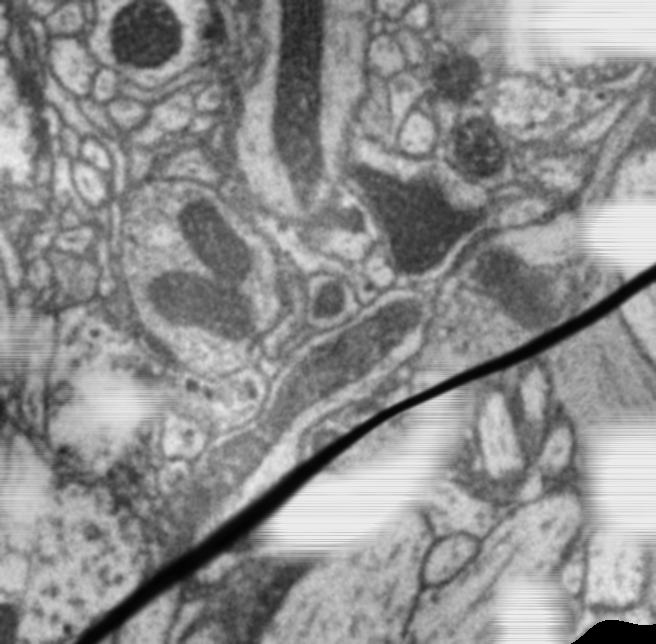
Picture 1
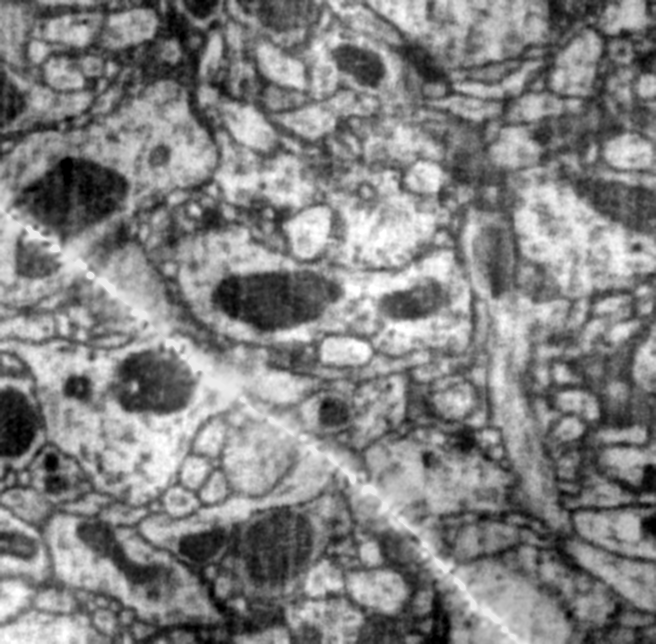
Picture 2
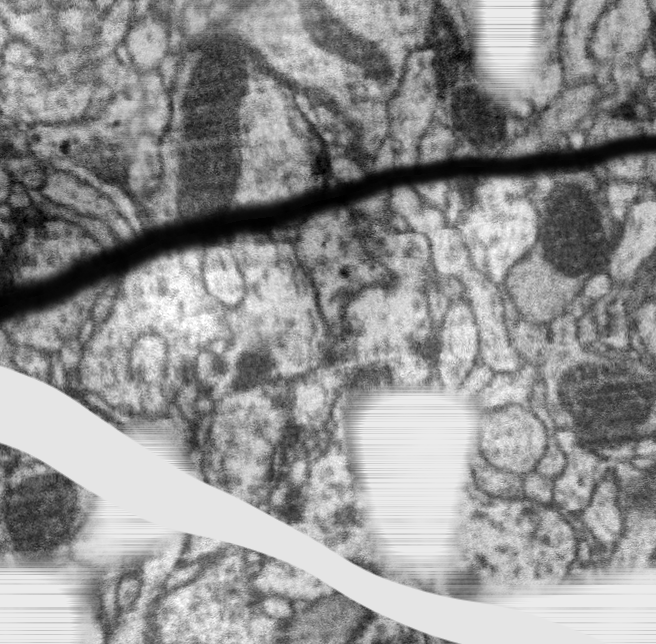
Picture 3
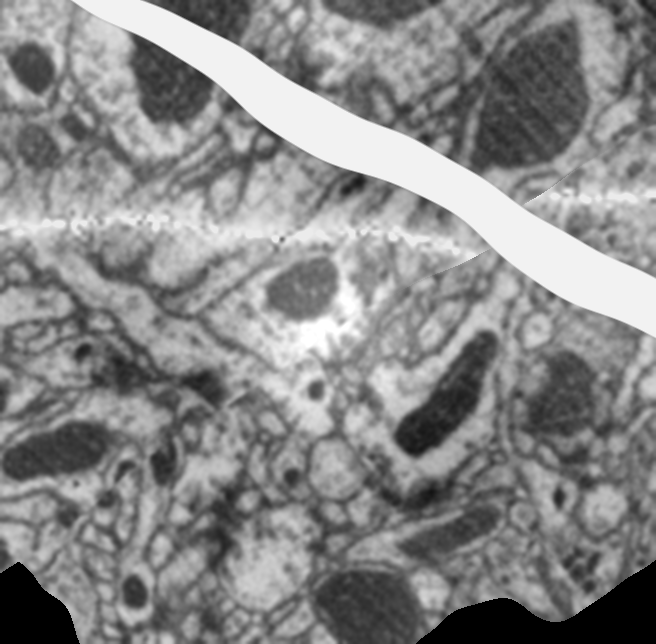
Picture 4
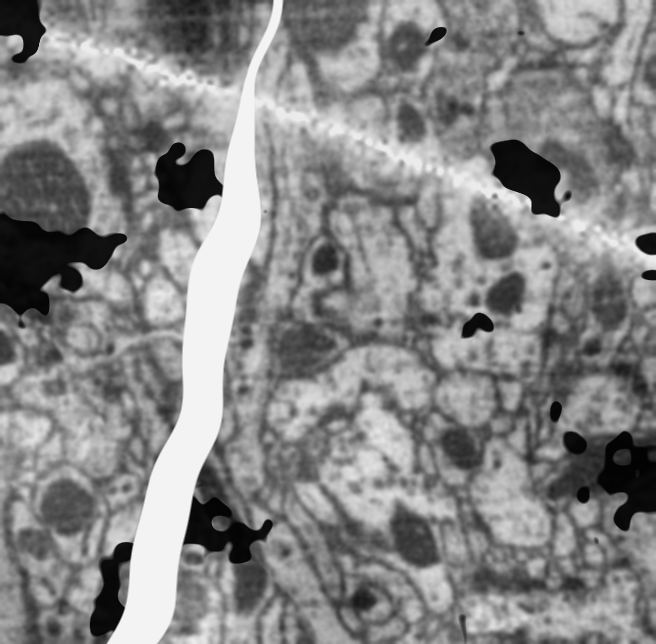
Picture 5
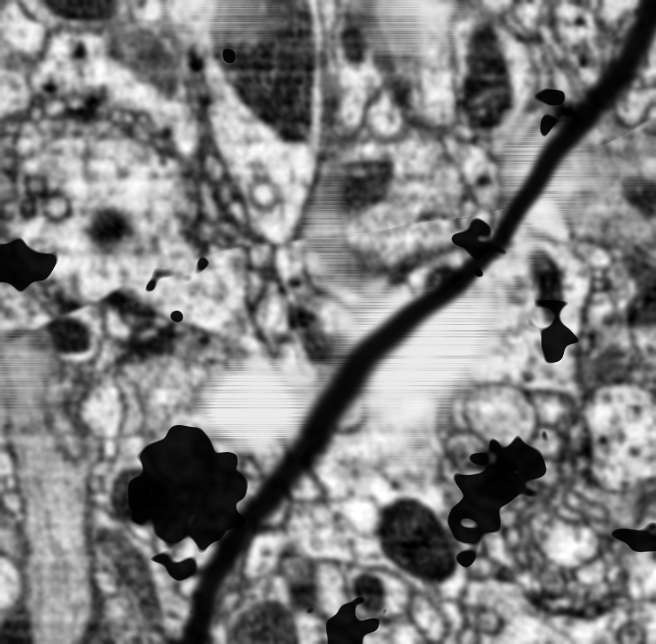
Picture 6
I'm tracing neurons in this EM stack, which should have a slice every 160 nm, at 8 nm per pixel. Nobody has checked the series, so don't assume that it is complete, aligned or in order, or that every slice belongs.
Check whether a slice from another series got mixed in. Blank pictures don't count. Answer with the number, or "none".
1

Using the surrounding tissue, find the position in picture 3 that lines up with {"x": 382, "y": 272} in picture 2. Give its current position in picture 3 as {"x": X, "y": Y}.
{"x": 317, "y": 295}

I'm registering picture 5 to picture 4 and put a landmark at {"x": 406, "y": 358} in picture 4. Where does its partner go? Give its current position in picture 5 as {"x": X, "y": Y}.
{"x": 435, "y": 264}

